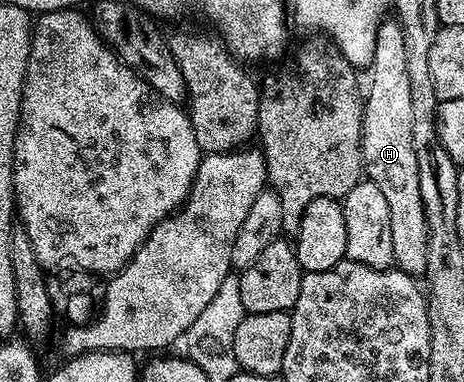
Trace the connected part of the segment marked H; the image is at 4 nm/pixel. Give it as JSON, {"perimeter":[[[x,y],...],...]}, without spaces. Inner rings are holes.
{"perimeter":[[[385,20],[378,28],[374,46],[374,60],[370,67],[372,75],[366,82],[364,98],[364,117],[360,136],[360,155],[364,157],[363,173],[367,181],[378,184],[386,205],[390,207],[390,241],[394,247],[395,269],[413,276],[420,276],[428,269],[426,264],[426,212],[422,204],[422,191],[418,184],[418,156],[414,148],[414,123],[410,100],[410,72],[406,72],[406,43],[402,37],[402,28],[396,20]]]}

